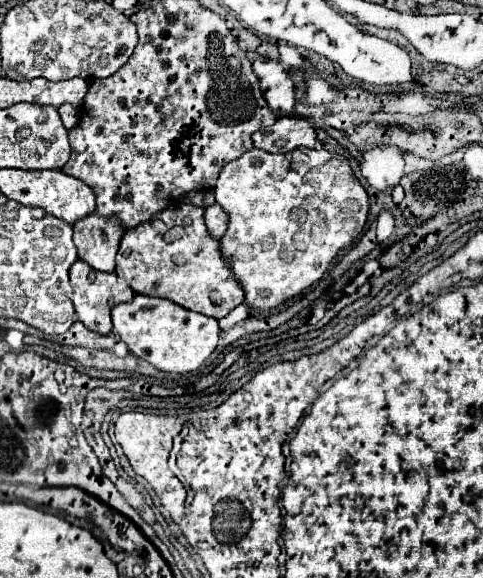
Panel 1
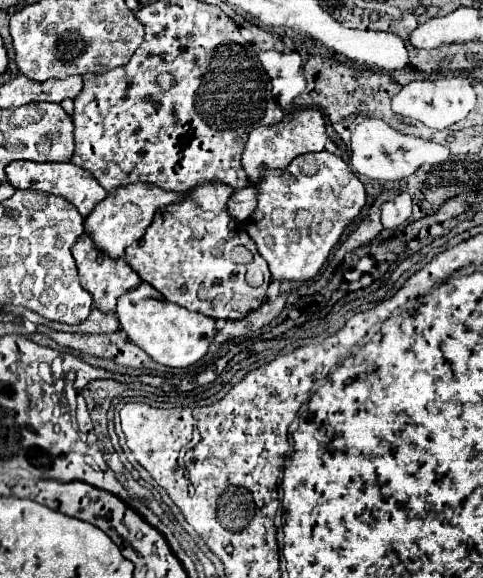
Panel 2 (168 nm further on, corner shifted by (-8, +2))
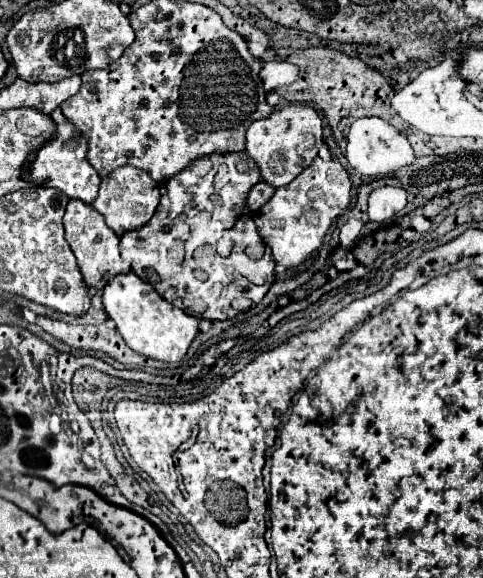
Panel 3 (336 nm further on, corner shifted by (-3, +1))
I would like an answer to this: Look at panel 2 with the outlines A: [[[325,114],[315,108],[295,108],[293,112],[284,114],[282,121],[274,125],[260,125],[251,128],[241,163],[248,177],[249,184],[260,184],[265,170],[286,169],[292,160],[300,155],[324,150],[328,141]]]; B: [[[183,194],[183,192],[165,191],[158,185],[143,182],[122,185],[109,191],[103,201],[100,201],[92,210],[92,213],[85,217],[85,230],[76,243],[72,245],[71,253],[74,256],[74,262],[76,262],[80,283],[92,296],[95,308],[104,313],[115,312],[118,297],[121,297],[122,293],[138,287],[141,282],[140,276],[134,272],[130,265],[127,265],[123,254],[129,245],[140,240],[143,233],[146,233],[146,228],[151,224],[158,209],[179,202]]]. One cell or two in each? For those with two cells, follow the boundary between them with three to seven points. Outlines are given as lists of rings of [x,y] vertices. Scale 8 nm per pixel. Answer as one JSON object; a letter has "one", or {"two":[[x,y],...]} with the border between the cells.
{"A":"one","B":{"two":[[84,230],[93,242],[107,255],[113,258],[122,258]]}}

